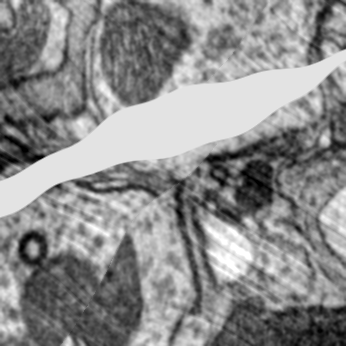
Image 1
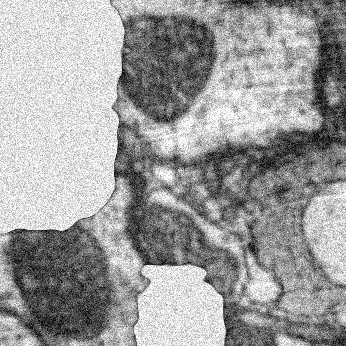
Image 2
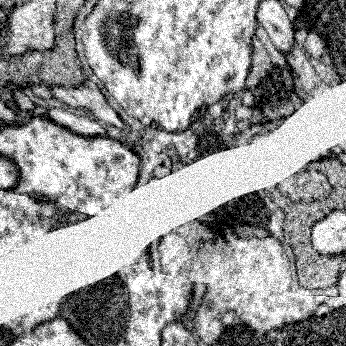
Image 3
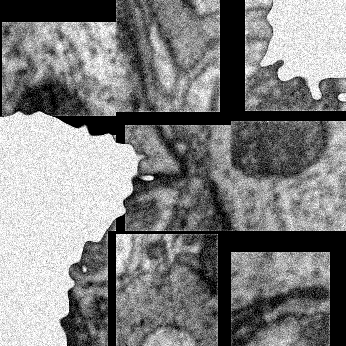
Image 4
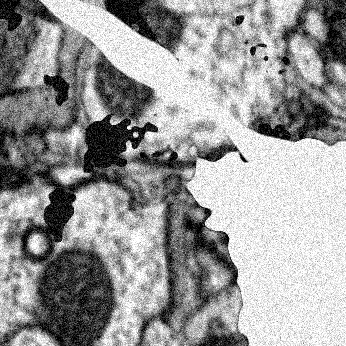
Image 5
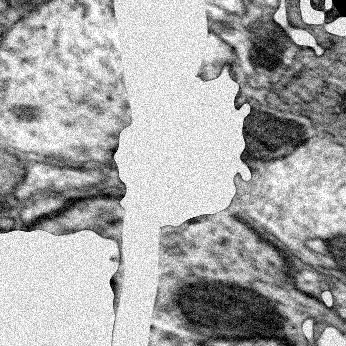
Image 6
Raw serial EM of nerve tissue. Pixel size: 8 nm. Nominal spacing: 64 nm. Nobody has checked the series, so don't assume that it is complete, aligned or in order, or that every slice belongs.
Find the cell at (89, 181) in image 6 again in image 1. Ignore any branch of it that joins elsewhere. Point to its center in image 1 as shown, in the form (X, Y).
(82, 129)

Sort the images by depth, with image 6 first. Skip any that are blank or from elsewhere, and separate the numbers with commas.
6, 3, 5, 1, 4, 2

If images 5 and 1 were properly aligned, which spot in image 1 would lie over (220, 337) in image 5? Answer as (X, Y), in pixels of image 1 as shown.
(245, 304)

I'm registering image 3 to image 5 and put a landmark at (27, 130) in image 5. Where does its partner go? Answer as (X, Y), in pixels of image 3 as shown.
(27, 83)

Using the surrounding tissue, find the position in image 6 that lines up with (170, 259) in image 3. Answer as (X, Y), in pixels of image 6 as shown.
(265, 213)

